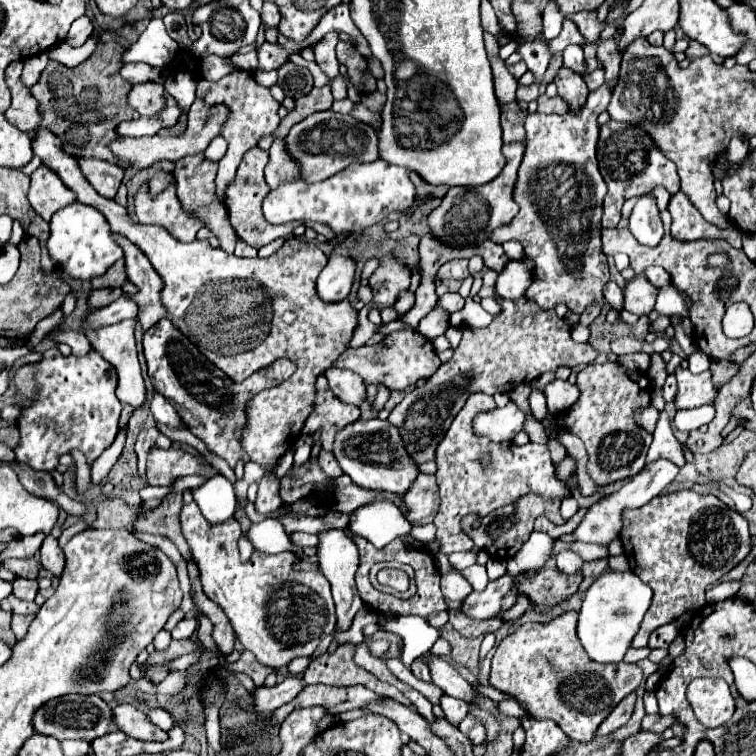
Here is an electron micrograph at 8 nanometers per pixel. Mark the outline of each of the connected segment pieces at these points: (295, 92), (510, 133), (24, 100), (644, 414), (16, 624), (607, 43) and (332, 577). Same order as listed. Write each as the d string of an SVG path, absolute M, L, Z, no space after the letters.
M285 63L277 69L277 85L283 89L283 93L287 97L301 97L307 95L313 87L313 77L309 73L309 69L305 67L297 67L293 63Z
M517 101L507 103L501 107L501 127L503 127L503 141L513 143L513 141L523 141L525 139L525 127L523 121L529 115L529 111L521 109Z
M15 61L5 71L5 79L7 79L7 85L13 95L11 107L7 109L5 117L11 121L11 125L19 127L19 131L31 133L41 117L37 113L37 105L35 105L33 95L21 83L21 69L23 69L23 61Z
M649 405L647 409L639 409L639 411L635 413L635 421L637 421L645 431L649 431L649 433L653 433L657 419L659 419L659 411L657 411L653 405Z
M29 613L29 615L13 615L13 633L17 639L23 639L27 635L27 629L31 625L31 621L35 619L35 613Z
M615 37L597 41L597 59L605 67L605 81L615 85L617 75L619 75L619 63L621 63L621 55L617 53L617 39Z
M333 529L333 531L325 531L319 535L319 549L317 549L317 557L321 563L321 571L327 577L327 581L331 583L331 591L333 591L333 599L335 599L335 607L337 607L337 631L347 631L351 627L351 621L355 617L355 613L363 607L363 601L357 593L355 587L355 571L359 567L359 559L357 559L357 547L351 541L351 537L347 537L347 533L343 533L343 529Z

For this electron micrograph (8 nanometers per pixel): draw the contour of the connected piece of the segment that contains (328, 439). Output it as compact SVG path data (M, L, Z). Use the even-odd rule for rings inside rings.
M323 375L317 377L315 389L317 389L315 405L313 405L313 411L311 411L309 419L305 421L303 433L305 435L313 435L321 427L323 429L321 431L323 449L331 451L331 445L333 445L337 429L355 423L359 419L361 411L359 411L359 407L343 405L337 397L333 397L333 393L331 393L331 389L327 385L327 379Z

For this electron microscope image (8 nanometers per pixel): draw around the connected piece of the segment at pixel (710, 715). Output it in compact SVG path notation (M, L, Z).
M723 679L691 681L687 689L687 699L695 711L695 717L711 729L725 725L735 711L735 699Z

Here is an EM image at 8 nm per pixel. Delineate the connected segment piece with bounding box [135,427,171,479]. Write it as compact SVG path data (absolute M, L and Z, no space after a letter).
M157 427L151 429L143 429L139 433L139 439L135 443L135 453L139 457L139 473L145 479L145 461L147 461L147 453L151 447L161 447L161 449L169 449L171 447L171 439L167 439Z

